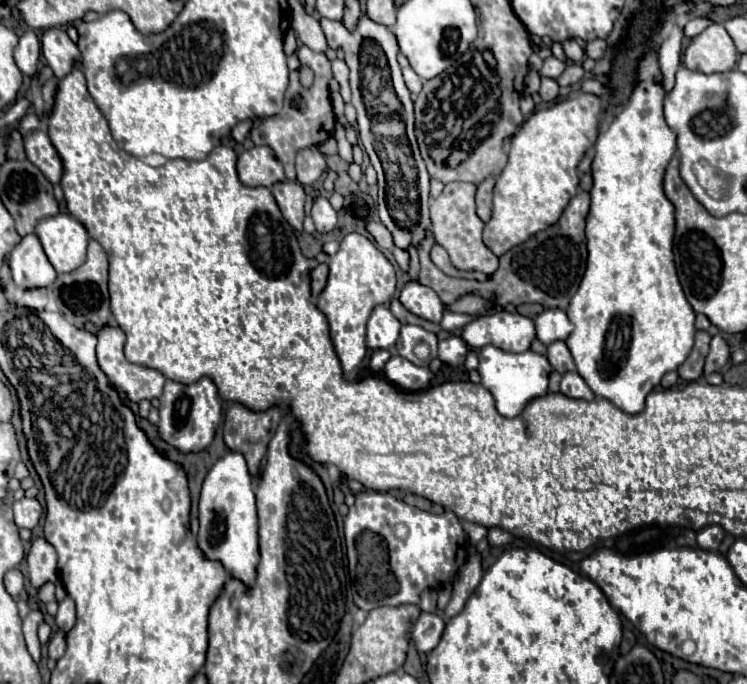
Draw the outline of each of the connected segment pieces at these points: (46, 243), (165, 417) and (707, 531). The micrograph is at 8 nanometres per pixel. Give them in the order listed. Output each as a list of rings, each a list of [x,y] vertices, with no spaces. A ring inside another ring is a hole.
[[[59,213],[41,219],[35,233],[57,273],[67,273],[83,265],[89,235],[73,215]]]
[[[201,377],[197,383],[183,385],[177,381],[167,381],[161,405],[159,405],[159,435],[173,447],[183,453],[205,449],[215,435],[215,429],[221,421],[221,397],[215,383],[209,377]]]
[[[709,525],[709,527],[705,527],[705,529],[701,529],[701,531],[697,533],[697,543],[699,543],[699,547],[705,549],[705,551],[717,551],[717,547],[719,547],[721,541],[723,541],[723,537],[725,537],[723,527],[719,527],[719,525]]]

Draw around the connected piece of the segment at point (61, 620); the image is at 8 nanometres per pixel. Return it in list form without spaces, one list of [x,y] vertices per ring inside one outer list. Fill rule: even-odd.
[[[65,597],[65,599],[59,603],[59,611],[57,611],[57,617],[55,617],[59,629],[65,631],[65,633],[69,633],[69,631],[75,627],[75,617],[77,617],[77,613],[75,613],[75,603],[73,603],[73,599],[71,599],[71,597]]]

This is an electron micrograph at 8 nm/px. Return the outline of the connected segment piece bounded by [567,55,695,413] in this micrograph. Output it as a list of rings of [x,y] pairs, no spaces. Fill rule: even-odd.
[[[653,55],[643,57],[639,63],[639,83],[629,99],[629,103],[621,109],[621,113],[611,121],[611,127],[605,133],[599,133],[597,143],[595,143],[595,159],[593,159],[593,189],[591,189],[591,211],[587,215],[587,271],[583,275],[583,281],[579,285],[579,291],[571,297],[569,307],[567,307],[567,317],[573,323],[573,333],[567,337],[567,347],[571,349],[571,355],[577,365],[577,373],[587,381],[589,389],[607,401],[611,401],[615,407],[619,407],[625,413],[641,413],[645,407],[645,397],[661,383],[661,377],[669,371],[677,371],[679,365],[687,359],[691,347],[693,347],[693,337],[695,337],[695,311],[691,309],[689,301],[685,299],[685,293],[681,289],[681,283],[677,279],[675,263],[673,263],[673,229],[675,229],[675,215],[673,215],[673,203],[665,197],[663,193],[663,173],[669,163],[669,159],[675,153],[675,131],[671,131],[665,123],[663,117],[663,97],[665,91],[657,83],[659,75],[659,65]]]

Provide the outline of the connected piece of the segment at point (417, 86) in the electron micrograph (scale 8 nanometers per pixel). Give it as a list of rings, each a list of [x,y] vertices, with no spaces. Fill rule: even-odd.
[[[405,67],[403,69],[403,77],[405,77],[405,83],[407,83],[407,87],[409,87],[409,91],[411,93],[419,93],[421,91],[421,87],[423,87],[423,81],[421,81],[421,77],[411,69],[411,67]]]

